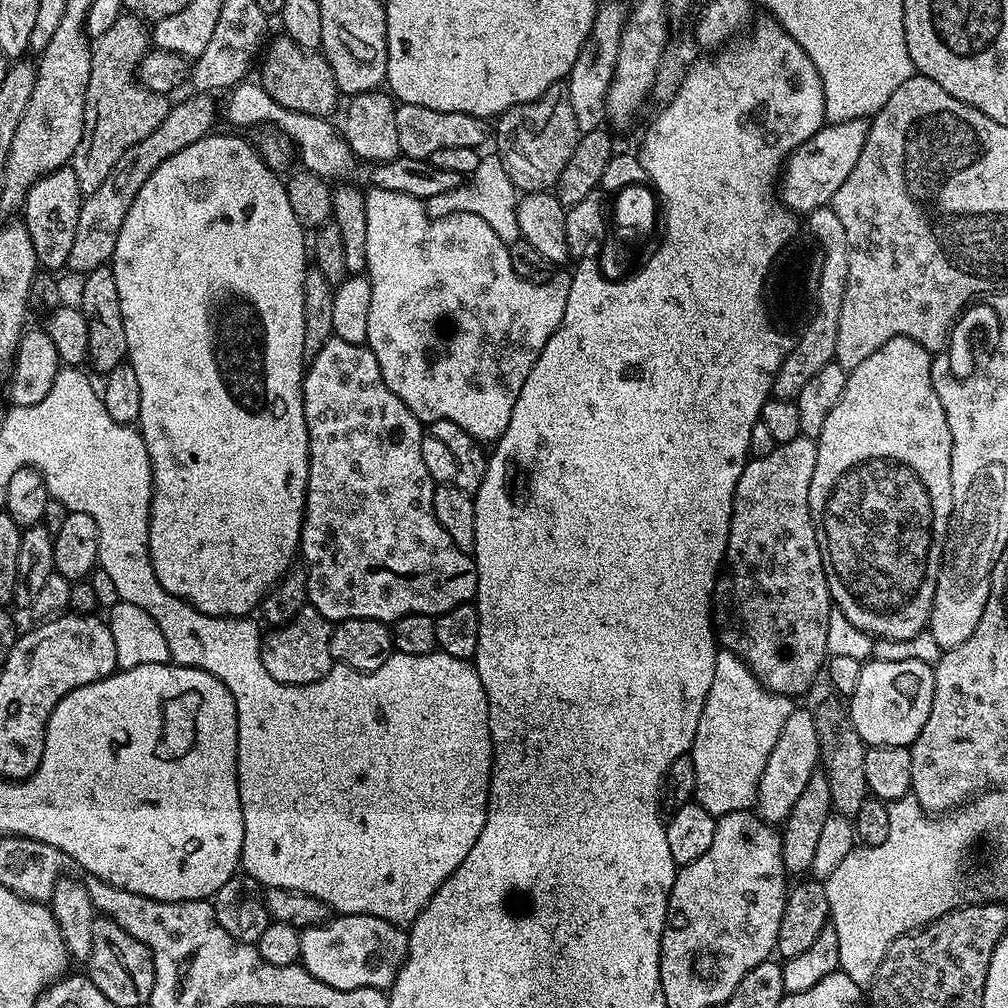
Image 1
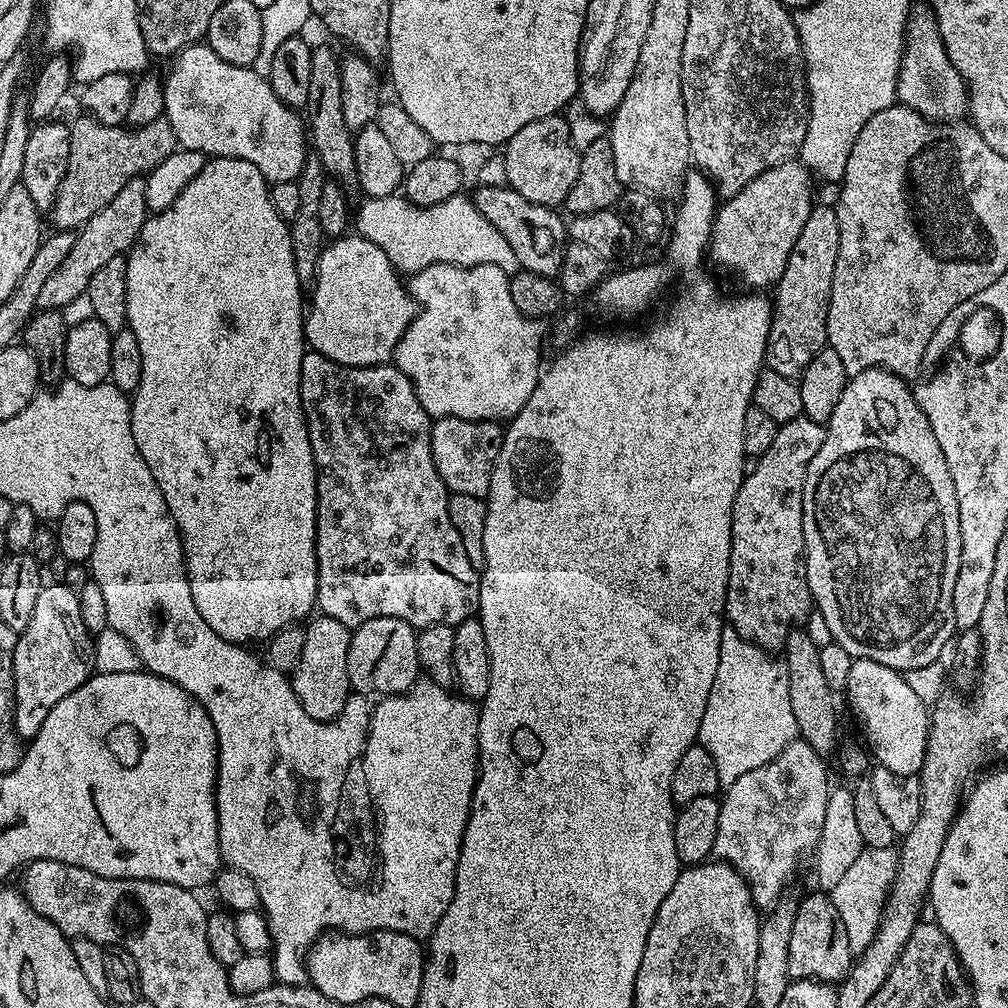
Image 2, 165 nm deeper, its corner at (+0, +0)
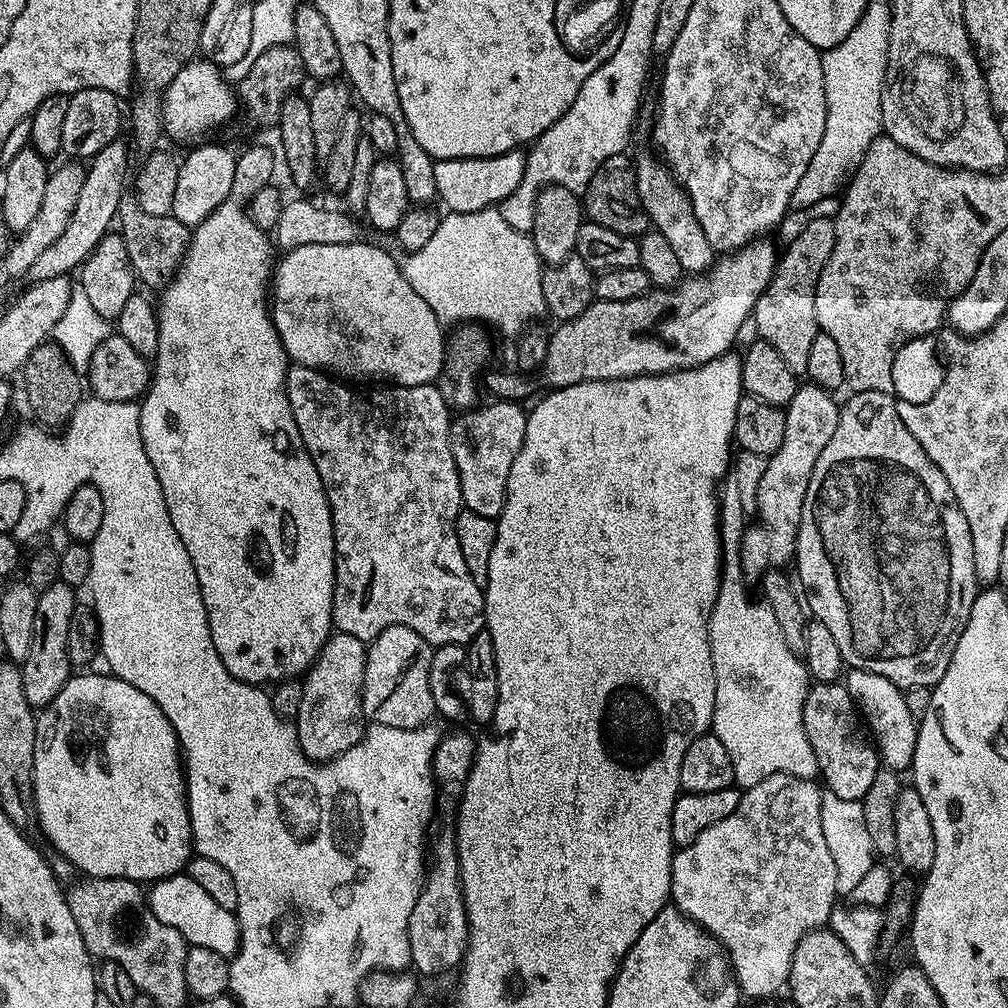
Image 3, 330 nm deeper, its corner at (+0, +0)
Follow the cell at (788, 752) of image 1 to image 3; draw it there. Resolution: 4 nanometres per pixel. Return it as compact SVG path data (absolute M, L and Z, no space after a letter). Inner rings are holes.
M770 774L752 788L743 789L734 814L702 830L690 846L673 855L671 903L728 949L732 972L745 997L760 1000L783 989L798 942L807 932L825 927L831 921L832 909L837 907L837 871L822 830L822 802L822 788L815 779Z

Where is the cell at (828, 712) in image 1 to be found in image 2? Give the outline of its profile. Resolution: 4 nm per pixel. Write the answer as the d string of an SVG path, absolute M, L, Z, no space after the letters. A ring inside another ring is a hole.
M793 627L782 649L782 663L790 686L790 710L794 710L794 722L799 739L805 740L815 752L835 753L838 748L836 735L840 732L840 716L836 713L836 700L827 684L818 654L820 648L813 643L805 629Z

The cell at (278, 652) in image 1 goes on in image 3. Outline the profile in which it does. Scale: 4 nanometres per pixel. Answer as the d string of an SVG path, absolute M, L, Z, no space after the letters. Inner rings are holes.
M333 631L303 677L302 706L294 723L300 748L309 760L333 760L364 737L362 678L366 674L367 653L365 641L354 638L354 634Z

